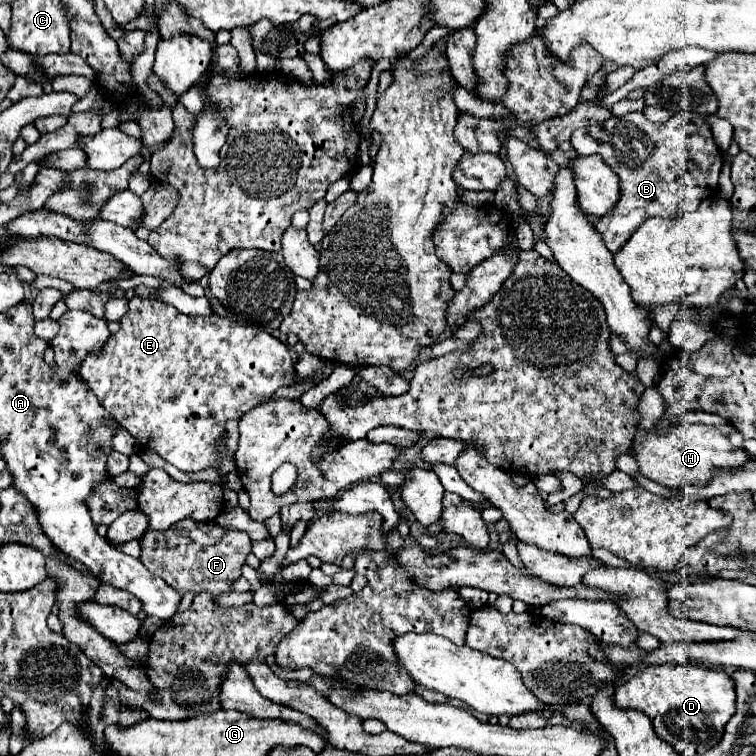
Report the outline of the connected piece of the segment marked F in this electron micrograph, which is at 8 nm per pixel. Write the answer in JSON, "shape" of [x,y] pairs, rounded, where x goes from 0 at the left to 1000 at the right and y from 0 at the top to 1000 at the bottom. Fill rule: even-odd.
{"shape":[[[237,689],[229,700],[202,705],[194,702],[187,710],[187,745],[218,771],[229,774],[237,784],[276,782],[279,787],[303,782],[306,769],[319,761],[319,747],[332,729],[332,713],[311,700],[287,697],[284,692]]]}

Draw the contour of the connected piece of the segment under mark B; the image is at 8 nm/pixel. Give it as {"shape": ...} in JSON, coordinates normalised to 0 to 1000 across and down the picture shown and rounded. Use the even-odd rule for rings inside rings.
{"shape":[[[829,149],[827,155],[808,155],[795,165],[763,171],[755,179],[755,192],[771,208],[795,205],[821,234],[821,266],[816,276],[787,295],[808,335],[821,329],[853,290],[869,284],[898,290],[948,255],[956,202],[946,192],[933,152],[898,149],[880,163],[861,163],[851,149]]]}

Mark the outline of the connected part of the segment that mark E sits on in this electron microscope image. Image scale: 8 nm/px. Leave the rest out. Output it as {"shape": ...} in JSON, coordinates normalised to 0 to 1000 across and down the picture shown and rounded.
{"shape":[[[176,393],[171,398],[171,411],[160,419],[157,430],[160,430],[160,435],[155,440],[147,440],[144,448],[139,451],[139,456],[131,464],[123,464],[123,467],[118,467],[112,472],[112,478],[107,480],[107,499],[115,504],[115,509],[128,522],[134,536],[152,552],[152,557],[157,562],[163,562],[179,578],[184,594],[205,597],[221,612],[231,615],[239,623],[269,623],[274,618],[287,618],[290,610],[292,610],[292,599],[290,599],[287,589],[290,589],[290,578],[298,573],[298,560],[306,557],[306,554],[316,557],[329,541],[335,541],[337,536],[358,528],[366,515],[380,512],[380,509],[390,509],[390,504],[393,504],[393,491],[390,491],[388,472],[385,472],[385,467],[382,467],[382,462],[380,462],[380,456],[374,451],[369,451],[366,446],[361,446],[361,443],[356,443],[351,438],[343,438],[337,433],[324,433],[316,425],[308,425],[308,422],[300,422],[300,419],[290,419],[290,417],[253,419],[253,417],[237,414],[229,403],[216,401],[210,396]]]}

